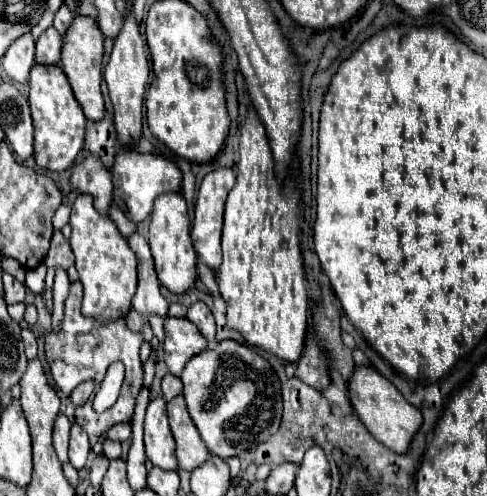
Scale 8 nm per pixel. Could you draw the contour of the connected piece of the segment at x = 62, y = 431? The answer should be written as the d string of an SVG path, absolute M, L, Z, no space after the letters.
M64 412L58 414L54 422L54 450L60 458L60 462L68 462L68 434L70 434L70 420L64 416Z

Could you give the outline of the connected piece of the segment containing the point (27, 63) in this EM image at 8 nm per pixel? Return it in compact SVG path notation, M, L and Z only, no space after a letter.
M24 34L18 40L14 40L2 58L2 66L14 82L28 82L28 74L34 64L36 64L36 60L34 60L32 34Z

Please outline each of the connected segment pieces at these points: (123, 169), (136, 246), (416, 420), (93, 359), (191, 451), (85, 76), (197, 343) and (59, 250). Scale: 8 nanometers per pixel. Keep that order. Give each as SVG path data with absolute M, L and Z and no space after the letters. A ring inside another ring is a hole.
M122 150L122 152L116 154L116 162L114 162L114 168L112 168L112 182L114 182L114 200L116 200L116 204L120 204L120 210L134 224L138 224L138 222L146 220L152 214L154 200L160 194L182 190L182 170L174 162L170 162L162 156Z
M136 232L132 236L128 236L128 246L132 248L132 252L138 258L138 290L134 294L132 306L136 312L140 312L142 316L166 316L168 314L168 302L166 298L160 294L160 282L152 264L152 254L150 254L150 246L148 242Z
M360 366L356 368L348 384L348 398L360 422L368 428L368 432L376 440L380 440L384 446L388 446L396 454L406 454L410 450L410 444L422 426L422 414L418 408L408 404L408 400L396 390L396 386L390 380L380 376L374 368Z
M72 282L68 296L64 300L64 318L62 318L62 340L64 346L76 346L76 348L54 348L48 346L46 350L46 360L48 364L56 364L56 362L64 362L66 366L50 366L52 378L56 382L56 386L64 392L70 394L80 382L84 380L94 380L96 384L100 384L102 380L102 370L106 370L112 362L120 360L126 366L126 380L124 380L124 388L122 394L118 398L118 402L108 410L112 416L112 422L130 422L132 414L134 414L134 402L136 396L142 388L142 362L140 362L140 346L144 342L144 338L140 334L134 334L128 330L124 318L110 322L110 324L100 324L94 318L82 316L80 312L80 302L82 302L82 284L80 282ZM70 336L70 340L68 340ZM78 338L82 344L78 344ZM82 348L90 348L90 350L82 350Z
M176 396L168 402L168 420L172 428L172 436L176 440L176 458L178 466L182 470L192 472L192 468L198 468L202 460L208 460L212 456L204 442L200 440L200 434L196 432L196 426L192 424L192 418L186 410L184 396Z
M74 16L72 28L68 28L64 36L64 48L62 48L62 70L66 72L70 86L74 90L76 100L80 102L84 114L88 120L98 122L104 118L104 96L100 90L100 78L102 78L102 58L104 58L104 46L102 46L102 32L98 28L98 22L88 16Z
M164 318L164 362L170 374L180 376L186 362L206 350L206 340L188 318Z
M54 232L54 236L52 236L52 244L50 244L50 250L48 250L48 256L44 258L44 264L50 266L50 268L62 266L64 270L70 268L70 266L74 264L72 248L70 248L68 240L62 236L62 232Z

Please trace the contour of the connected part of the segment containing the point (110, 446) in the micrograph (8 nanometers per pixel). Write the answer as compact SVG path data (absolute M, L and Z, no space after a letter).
M106 439L103 446L103 452L108 459L117 459L121 457L121 443Z

